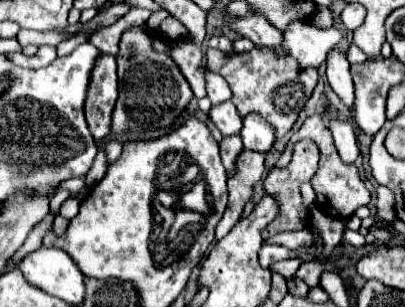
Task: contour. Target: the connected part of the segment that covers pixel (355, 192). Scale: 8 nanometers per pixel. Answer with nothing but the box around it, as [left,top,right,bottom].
[277,118,371,220]

